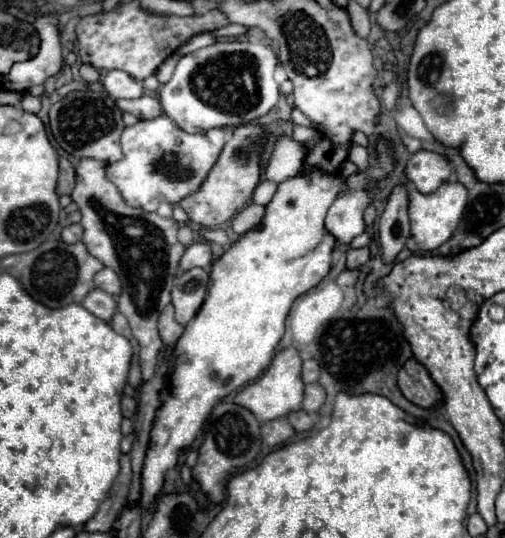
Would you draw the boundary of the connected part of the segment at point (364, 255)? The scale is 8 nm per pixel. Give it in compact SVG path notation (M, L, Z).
M349 248L347 252L347 268L359 268L369 260L369 248Z

